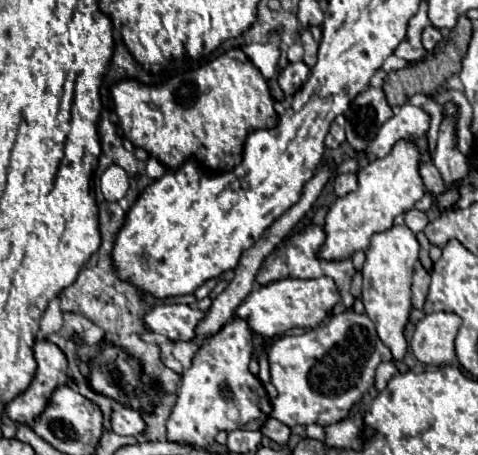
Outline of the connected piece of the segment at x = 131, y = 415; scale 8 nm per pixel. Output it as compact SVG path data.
M117 410L113 412L113 420L111 426L117 434L121 436L141 436L147 428L145 420L141 418L141 414L137 410Z

